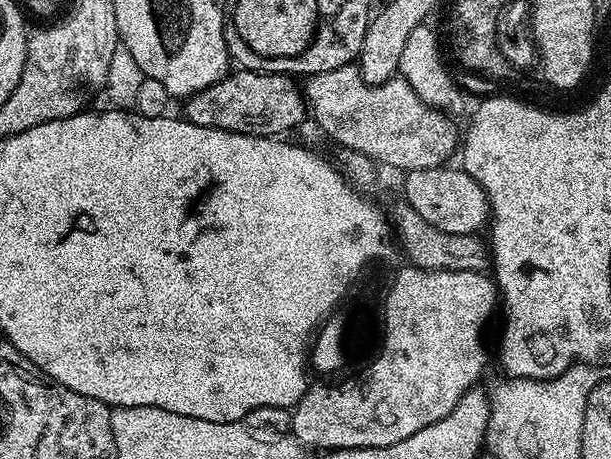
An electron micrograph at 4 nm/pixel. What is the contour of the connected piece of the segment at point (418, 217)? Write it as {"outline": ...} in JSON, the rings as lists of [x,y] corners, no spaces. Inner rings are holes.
{"outline":[[[399,202],[390,211],[390,224],[394,236],[400,239],[400,248],[409,265],[413,268],[434,270],[470,270],[471,272],[487,273],[490,268],[490,244],[483,235],[446,234],[446,230],[438,230],[438,226],[430,226],[418,210],[414,210],[407,202]]]}

